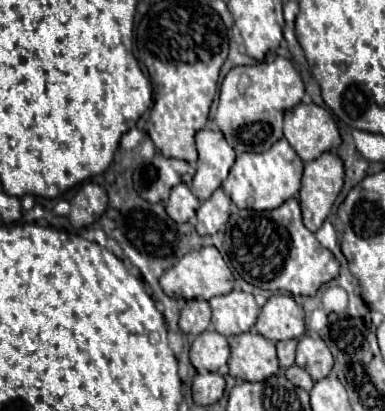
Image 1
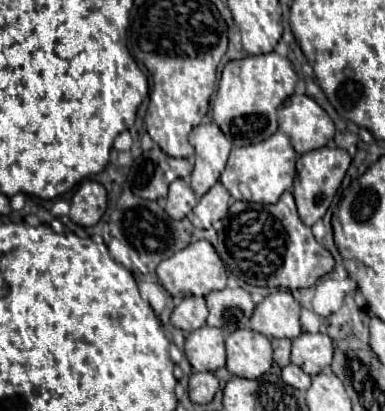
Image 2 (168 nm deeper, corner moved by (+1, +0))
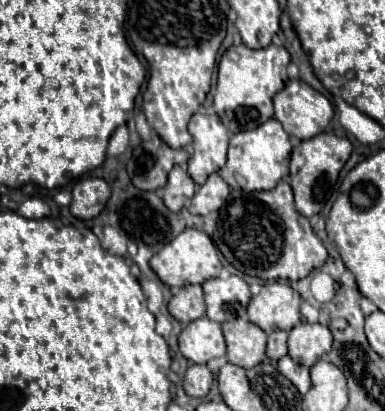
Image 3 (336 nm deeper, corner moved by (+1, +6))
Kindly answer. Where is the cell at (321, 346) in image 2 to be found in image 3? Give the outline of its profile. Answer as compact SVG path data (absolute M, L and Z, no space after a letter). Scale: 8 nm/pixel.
M301 322L293 330L289 330L289 356L311 368L323 354L331 350L333 336L327 326Z

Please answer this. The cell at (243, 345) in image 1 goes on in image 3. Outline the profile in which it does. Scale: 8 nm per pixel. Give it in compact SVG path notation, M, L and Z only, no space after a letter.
M247 320L223 322L223 336L227 340L227 360L241 368L253 368L265 360L267 334Z

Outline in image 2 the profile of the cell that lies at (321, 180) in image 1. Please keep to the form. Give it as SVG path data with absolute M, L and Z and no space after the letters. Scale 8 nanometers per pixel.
M329 146L305 152L297 158L297 178L293 184L293 198L297 202L299 218L303 220L305 226L313 226L317 220L321 220L325 216L349 164L351 164L351 156L347 154L347 150L329 148Z

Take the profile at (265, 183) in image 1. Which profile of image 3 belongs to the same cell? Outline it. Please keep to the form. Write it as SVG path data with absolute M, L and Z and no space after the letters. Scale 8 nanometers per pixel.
M271 118L255 130L233 134L229 142L229 156L227 164L219 172L223 180L233 188L243 192L257 192L257 190L271 190L275 184L289 176L289 158L291 158L291 140L283 126Z

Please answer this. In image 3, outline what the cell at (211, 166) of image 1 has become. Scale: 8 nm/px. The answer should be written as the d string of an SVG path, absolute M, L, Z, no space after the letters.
M193 114L189 120L189 134L193 136L193 156L189 158L189 176L201 186L207 176L219 172L227 160L229 130L217 114Z

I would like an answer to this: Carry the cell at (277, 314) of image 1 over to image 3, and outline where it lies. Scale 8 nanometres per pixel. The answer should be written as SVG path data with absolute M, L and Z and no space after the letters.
M265 284L247 306L249 320L265 334L273 330L291 330L301 322L299 318L301 296L287 284Z

